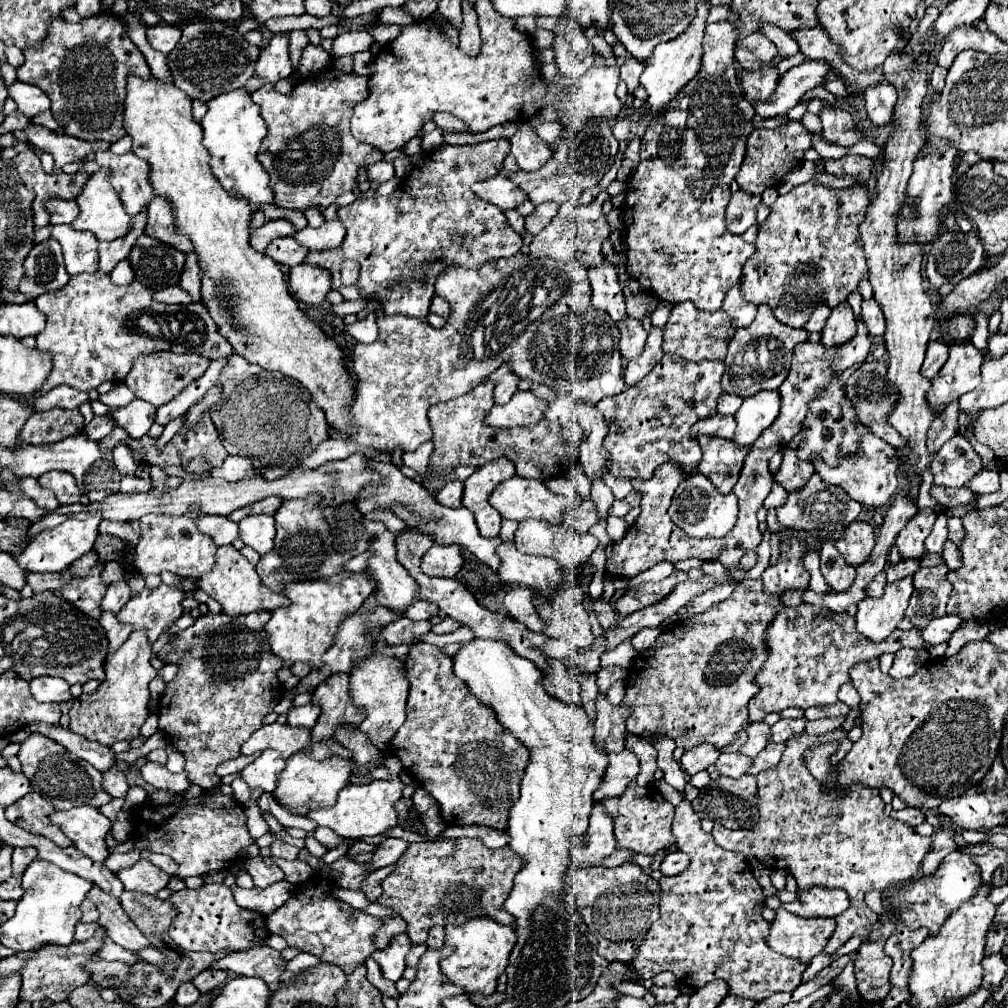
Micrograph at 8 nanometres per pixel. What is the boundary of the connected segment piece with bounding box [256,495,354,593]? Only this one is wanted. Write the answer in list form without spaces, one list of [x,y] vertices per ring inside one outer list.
[[[310,495],[306,499],[286,499],[278,507],[276,519],[276,537],[274,547],[260,557],[256,573],[272,589],[282,593],[284,585],[294,581],[316,581],[322,577],[332,577],[346,573],[344,565],[354,557],[352,553],[336,553],[332,547],[330,525],[324,519],[324,509],[320,507],[322,495]]]

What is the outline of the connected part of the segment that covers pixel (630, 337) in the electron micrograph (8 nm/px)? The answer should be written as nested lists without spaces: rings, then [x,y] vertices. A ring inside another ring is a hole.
[[[624,319],[622,323],[618,323],[620,329],[620,353],[626,361],[636,359],[642,349],[644,349],[644,341],[646,341],[648,332],[638,319]]]

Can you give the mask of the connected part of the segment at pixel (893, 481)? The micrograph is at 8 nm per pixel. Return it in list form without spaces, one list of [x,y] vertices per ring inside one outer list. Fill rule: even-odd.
[[[856,423],[856,431],[858,435],[862,435],[862,447],[858,449],[858,455],[846,455],[846,459],[838,461],[838,467],[826,467],[826,463],[814,459],[814,469],[822,479],[826,479],[826,483],[842,487],[858,503],[866,507],[886,505],[898,487],[898,453],[894,447],[890,447],[886,441],[874,435],[866,425]]]

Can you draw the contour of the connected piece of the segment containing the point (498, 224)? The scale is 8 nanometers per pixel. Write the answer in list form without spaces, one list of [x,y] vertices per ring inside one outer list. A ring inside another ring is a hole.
[[[492,139],[478,145],[442,145],[426,155],[422,167],[416,167],[408,177],[408,187],[398,187],[388,197],[356,199],[346,207],[338,207],[338,219],[348,229],[340,247],[330,251],[310,251],[304,263],[318,265],[330,271],[332,289],[340,291],[345,300],[373,297],[382,301],[384,315],[406,315],[416,319],[426,319],[430,301],[434,297],[434,279],[444,271],[444,267],[456,263],[464,267],[480,267],[484,261],[512,257],[520,253],[522,237],[508,225],[504,213],[478,199],[472,185],[496,175],[502,169],[502,161],[510,151],[508,139]],[[352,259],[360,265],[358,281],[354,285],[342,285],[340,265]]]

